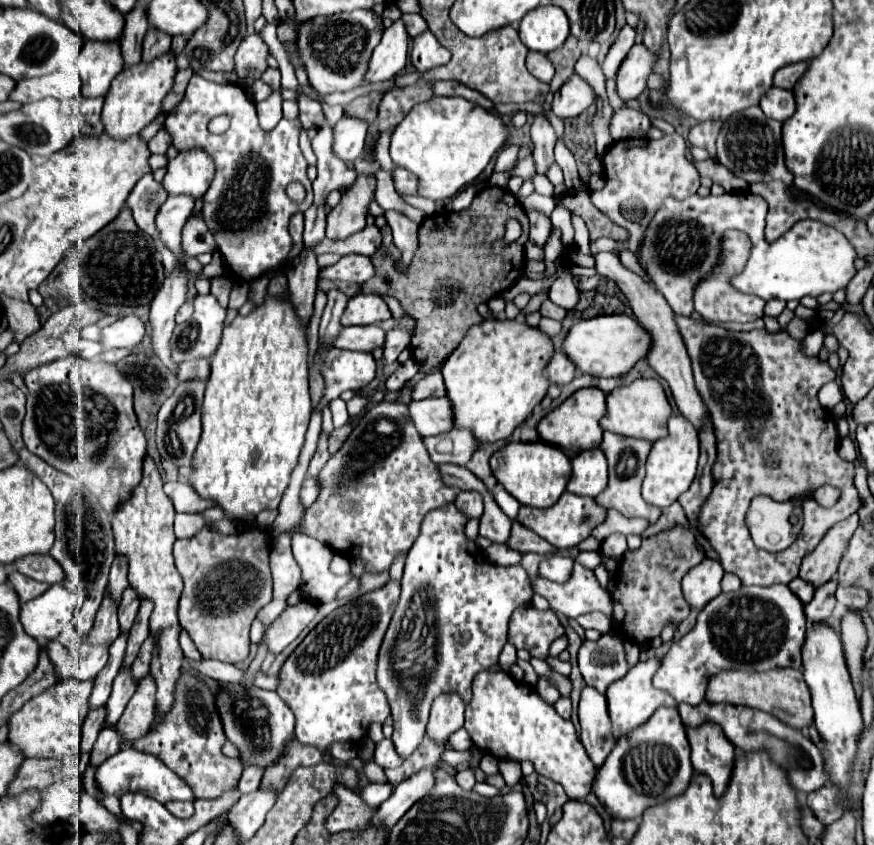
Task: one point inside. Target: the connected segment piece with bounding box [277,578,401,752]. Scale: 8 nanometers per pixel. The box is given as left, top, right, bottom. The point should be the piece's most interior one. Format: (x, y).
(329, 681)

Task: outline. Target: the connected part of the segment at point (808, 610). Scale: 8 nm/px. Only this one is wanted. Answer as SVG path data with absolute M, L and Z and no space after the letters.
M833 578L825 584L821 584L817 590L815 590L815 596L809 604L805 604L805 616L809 622L825 622L833 608L835 608L835 590L837 590L839 582Z

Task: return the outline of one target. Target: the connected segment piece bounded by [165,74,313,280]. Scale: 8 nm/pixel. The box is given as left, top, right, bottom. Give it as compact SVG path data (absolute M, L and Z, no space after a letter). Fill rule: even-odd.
M193 74L185 98L169 114L165 128L173 134L173 144L179 150L201 146L215 158L217 174L203 196L203 218L215 236L217 248L229 262L231 272L237 278L251 280L279 266L293 248L289 218L295 212L305 212L313 202L307 162L299 148L301 124L281 120L273 130L265 132L259 126L255 104L243 88L235 84L215 84ZM219 114L229 116L231 126L223 134L211 134L207 124ZM291 182L305 186L307 194L303 202L295 202L287 196Z

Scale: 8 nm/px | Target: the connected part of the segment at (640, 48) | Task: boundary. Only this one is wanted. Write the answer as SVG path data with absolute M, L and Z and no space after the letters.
M635 44L617 74L617 94L621 100L637 98L647 88L647 76L653 72L653 54L643 44Z

